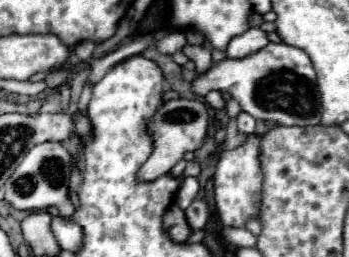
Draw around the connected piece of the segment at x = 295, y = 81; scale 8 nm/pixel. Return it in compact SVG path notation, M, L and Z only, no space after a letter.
M269 43L261 51L245 59L225 59L193 81L195 95L205 95L211 89L229 93L243 111L261 121L275 121L277 125L317 125L321 123L321 101L317 89L317 75L309 55L303 49Z

